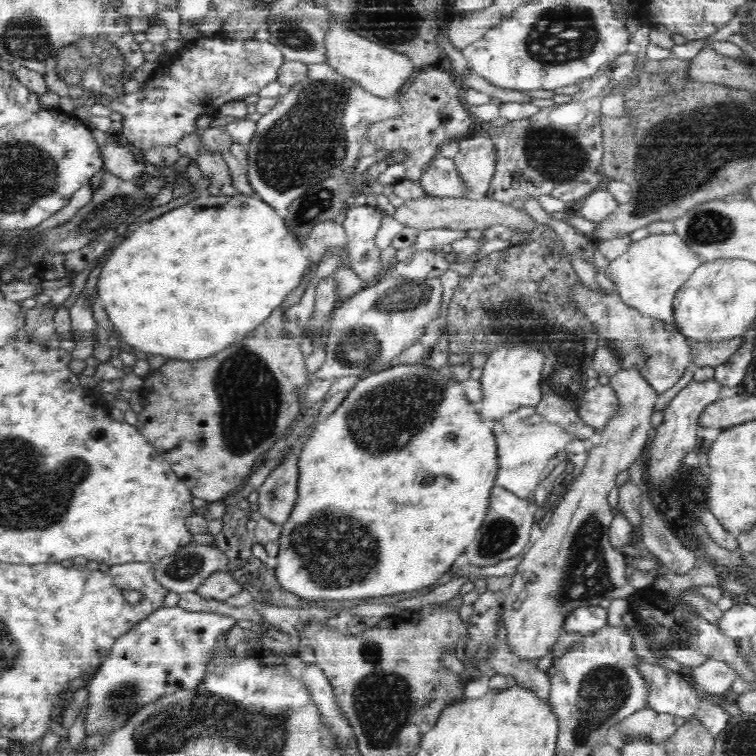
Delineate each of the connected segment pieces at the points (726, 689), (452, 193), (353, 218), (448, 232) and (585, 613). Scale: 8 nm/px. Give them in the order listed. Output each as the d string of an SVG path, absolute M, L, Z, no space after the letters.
M708 659L691 670L692 682L710 695L731 695L732 682L740 673L731 662L722 659Z
M437 153L421 174L421 185L431 197L467 197L470 194L454 158Z
M369 203L347 208L347 217L342 224L345 230L344 264L360 279L371 279L384 267L382 252L376 246L376 234L384 222L384 210Z
M433 228L419 231L418 242L407 249L400 249L397 251L395 259L397 262L404 260L410 252L421 249L436 249L441 250L444 245L452 244L460 239L468 237L467 230L460 230L456 228Z
M600 606L576 609L565 622L564 633L573 632L578 637L595 635L608 625L608 610Z

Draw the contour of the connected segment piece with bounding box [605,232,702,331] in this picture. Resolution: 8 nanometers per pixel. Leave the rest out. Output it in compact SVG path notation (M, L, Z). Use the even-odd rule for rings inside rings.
M674 232L650 235L633 241L628 250L609 262L605 270L624 304L644 316L668 323L679 331L675 322L673 300L682 285L701 264L701 258Z

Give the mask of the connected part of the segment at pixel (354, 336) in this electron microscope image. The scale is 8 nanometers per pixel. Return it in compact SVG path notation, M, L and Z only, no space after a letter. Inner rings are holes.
M393 272L371 287L363 288L330 314L325 361L316 378L365 376L382 370L403 350L412 346L431 322L440 316L444 284L441 277L406 278Z

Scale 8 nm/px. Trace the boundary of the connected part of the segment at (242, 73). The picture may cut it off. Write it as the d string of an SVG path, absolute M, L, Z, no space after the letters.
M217 37L200 39L188 45L188 50L174 57L170 70L156 72L144 83L143 89L133 94L123 94L111 102L111 111L123 115L123 132L132 147L138 151L152 146L174 146L184 136L194 132L196 118L202 114L214 115L222 104L231 101L241 101L245 97L258 94L261 88L276 80L278 68L284 62L282 53L270 42L260 40L224 40Z

